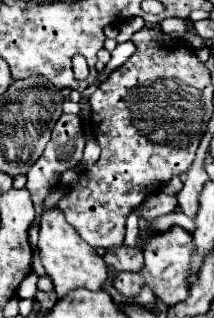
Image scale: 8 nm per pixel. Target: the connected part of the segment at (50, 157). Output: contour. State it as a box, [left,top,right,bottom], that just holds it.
[27,115,85,223]

